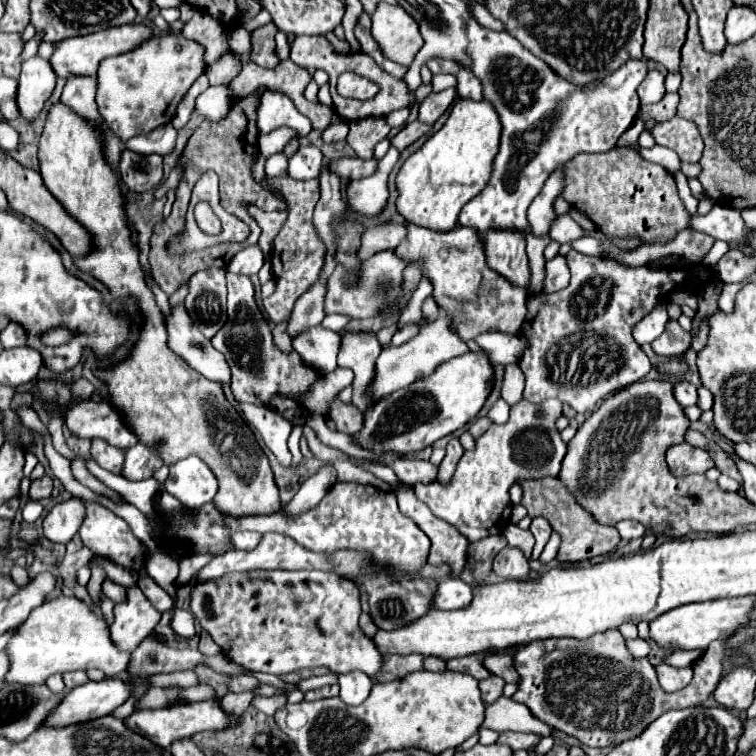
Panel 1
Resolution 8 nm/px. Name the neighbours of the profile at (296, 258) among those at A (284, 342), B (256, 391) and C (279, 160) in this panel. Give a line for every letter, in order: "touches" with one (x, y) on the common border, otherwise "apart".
A: touches (279, 323)
B: touches (267, 318)
C: touches (277, 175)

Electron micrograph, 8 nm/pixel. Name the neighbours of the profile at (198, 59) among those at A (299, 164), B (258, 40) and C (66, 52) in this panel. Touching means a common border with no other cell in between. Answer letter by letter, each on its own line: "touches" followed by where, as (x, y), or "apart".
A: apart
B: apart
C: touches (123, 52)

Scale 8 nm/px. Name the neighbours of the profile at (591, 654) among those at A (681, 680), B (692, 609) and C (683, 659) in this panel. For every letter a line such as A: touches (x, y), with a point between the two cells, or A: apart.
A: touches (675, 690)
B: touches (714, 641)
C: touches (697, 658)

